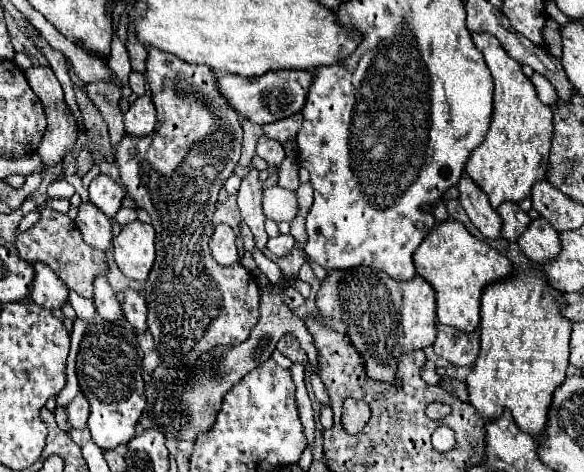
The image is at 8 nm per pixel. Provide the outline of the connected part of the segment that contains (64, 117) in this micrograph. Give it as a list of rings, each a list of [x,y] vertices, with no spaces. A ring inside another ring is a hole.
[[[31,66],[31,68],[25,70],[25,78],[31,84],[31,90],[41,100],[45,116],[47,116],[47,132],[45,132],[37,152],[41,156],[41,162],[47,168],[51,168],[57,162],[61,162],[65,156],[69,156],[71,150],[75,148],[75,142],[77,142],[77,122],[75,122],[73,114],[69,112],[69,108],[67,108],[67,104],[63,100],[63,88],[61,88],[61,84],[59,84],[59,80],[57,80],[57,76],[55,76],[51,66]]]

